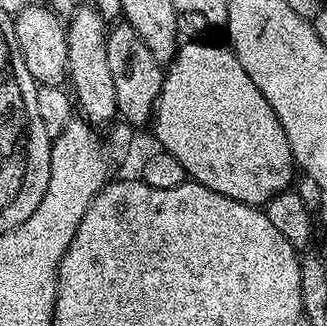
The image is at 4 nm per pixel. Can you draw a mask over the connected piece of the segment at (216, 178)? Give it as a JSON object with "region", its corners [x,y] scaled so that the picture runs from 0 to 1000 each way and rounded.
{"region":[[[642,129],[560,132],[547,144],[541,172],[520,187],[505,212],[495,239],[495,282],[483,294],[483,328],[465,359],[465,396],[471,393],[471,417],[483,426],[480,451],[498,466],[529,472],[563,509],[572,543],[590,561],[636,571],[636,583],[661,583],[661,595],[685,595],[722,620],[807,632],[844,592],[878,586],[902,561],[905,506],[887,439],[832,337],[832,325],[820,325],[820,301],[807,301],[807,288],[795,288],[795,276],[783,276],[783,252],[771,252],[771,239],[758,239],[758,215],[746,215],[746,202],[734,202],[725,166],[700,144],[682,141],[676,147],[667,135],[630,132]]]}

